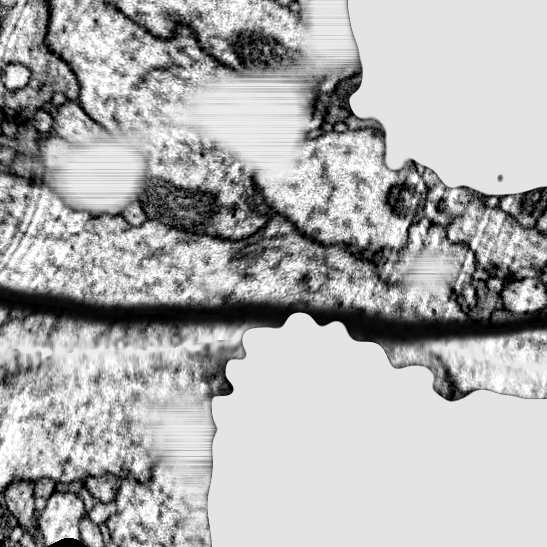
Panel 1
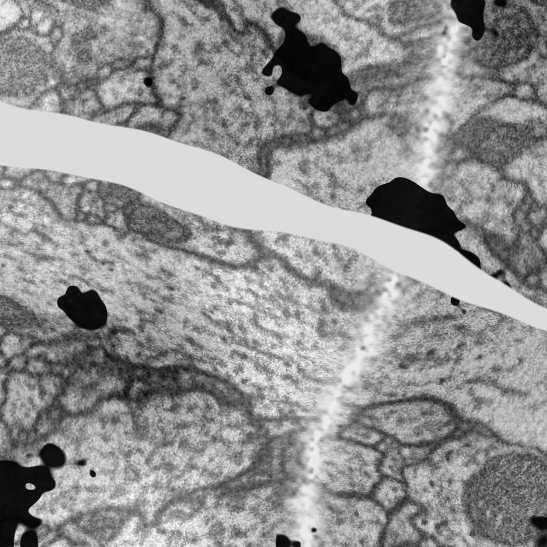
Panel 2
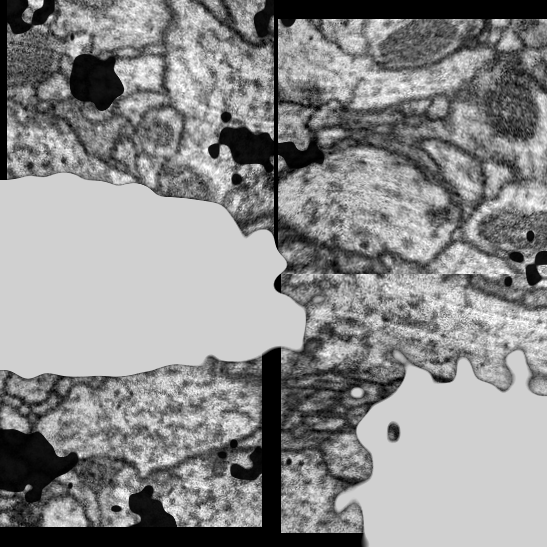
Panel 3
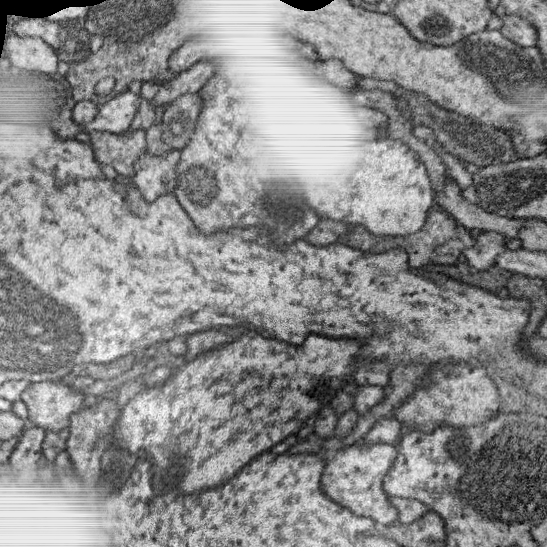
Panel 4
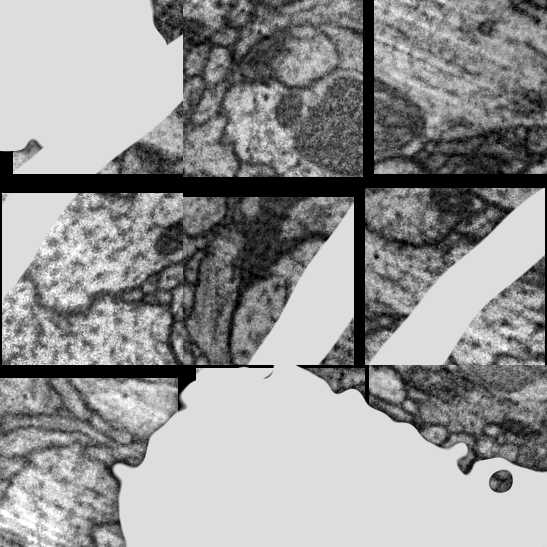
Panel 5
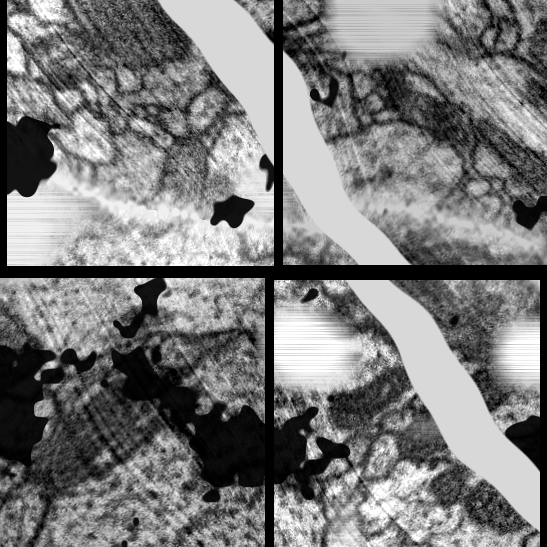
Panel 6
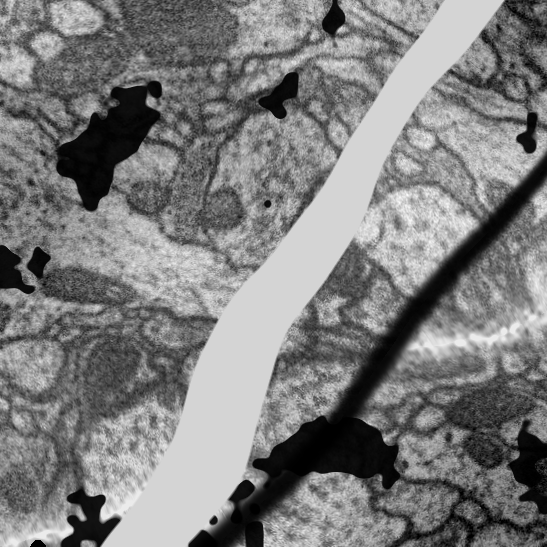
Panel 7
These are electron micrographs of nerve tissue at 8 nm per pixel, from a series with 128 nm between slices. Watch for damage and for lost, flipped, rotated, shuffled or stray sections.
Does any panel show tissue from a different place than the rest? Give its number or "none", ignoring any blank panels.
none

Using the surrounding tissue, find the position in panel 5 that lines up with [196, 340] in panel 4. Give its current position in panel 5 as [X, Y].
[539, 141]

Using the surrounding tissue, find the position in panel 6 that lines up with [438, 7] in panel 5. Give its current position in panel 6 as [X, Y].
[98, 220]

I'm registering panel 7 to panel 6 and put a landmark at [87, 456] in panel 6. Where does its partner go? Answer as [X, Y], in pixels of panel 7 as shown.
[102, 411]

